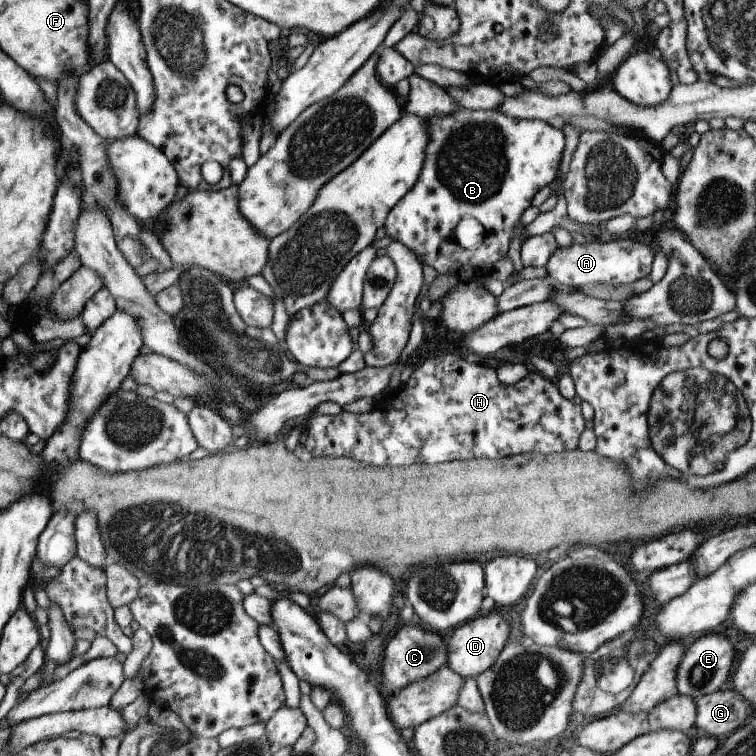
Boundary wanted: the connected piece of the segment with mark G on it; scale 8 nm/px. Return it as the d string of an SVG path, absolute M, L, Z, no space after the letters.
M720 690L701 695L694 703L694 725L699 732L717 740L723 740L727 734L742 727L749 720L752 711L749 702L734 690Z

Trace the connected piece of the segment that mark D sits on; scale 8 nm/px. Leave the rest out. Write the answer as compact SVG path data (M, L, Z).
M494 607L488 614L480 614L459 625L446 636L447 658L446 664L461 678L475 678L480 672L487 670L498 657L499 651L505 646L509 634L509 626L501 618L505 611Z

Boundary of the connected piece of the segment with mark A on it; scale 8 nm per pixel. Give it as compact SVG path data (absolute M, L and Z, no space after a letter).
M628 237L617 241L603 238L597 242L575 240L565 248L556 247L547 259L545 268L547 276L572 287L597 283L617 287L638 278L648 277L653 255L647 244L638 244Z

